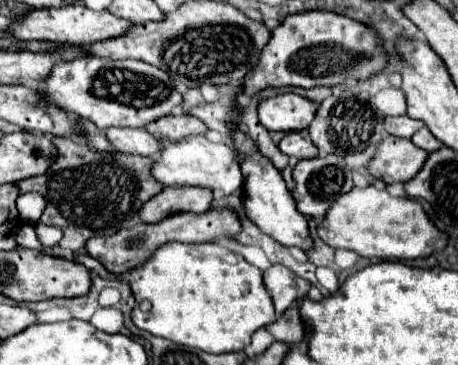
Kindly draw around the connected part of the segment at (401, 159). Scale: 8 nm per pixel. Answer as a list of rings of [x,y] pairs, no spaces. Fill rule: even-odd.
[[[385,137],[373,155],[373,159],[367,163],[367,171],[371,177],[393,183],[393,181],[409,181],[413,175],[417,175],[421,163],[427,159],[427,151],[421,151],[415,147],[409,139],[397,139],[397,137]]]

